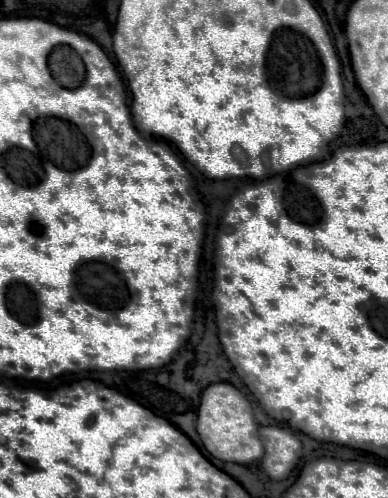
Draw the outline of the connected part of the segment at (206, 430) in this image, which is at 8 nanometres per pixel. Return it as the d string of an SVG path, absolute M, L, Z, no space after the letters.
M228 382L210 384L202 392L200 408L198 408L198 422L196 430L204 448L218 460L236 462L236 464L250 464L262 458L264 446L258 438L258 424L252 414L252 406L246 396Z

